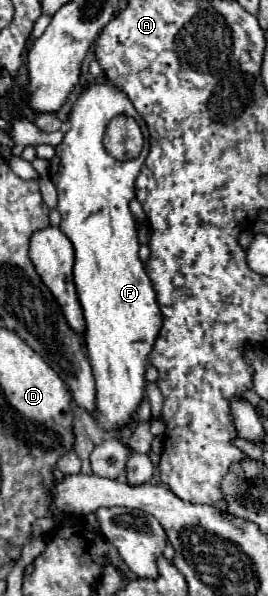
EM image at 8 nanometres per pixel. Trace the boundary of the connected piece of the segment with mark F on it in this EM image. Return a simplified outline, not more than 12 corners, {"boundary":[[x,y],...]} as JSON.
{"boundary":[[102,76],[50,160],[76,262],[94,418],[132,422],[160,308],[128,208],[144,156],[104,150]]}

